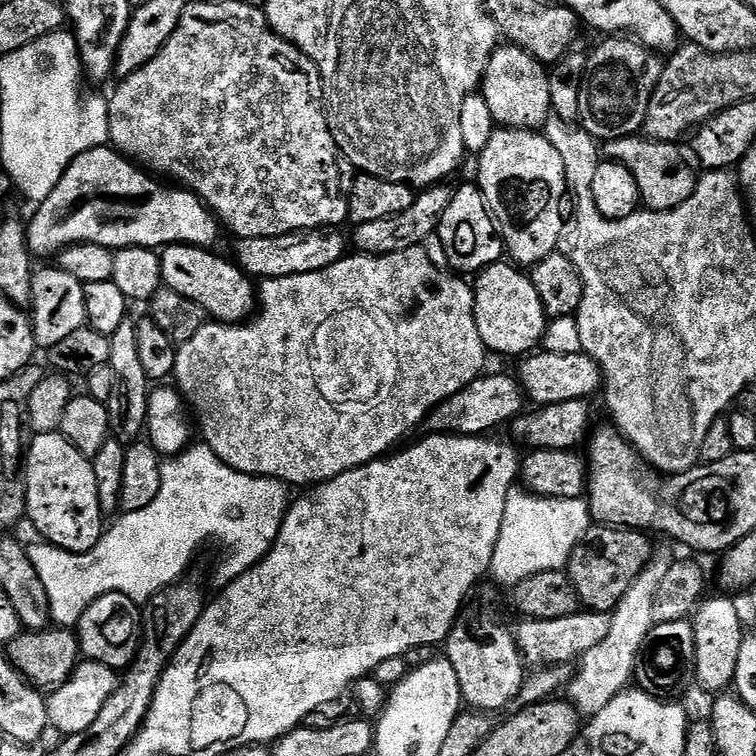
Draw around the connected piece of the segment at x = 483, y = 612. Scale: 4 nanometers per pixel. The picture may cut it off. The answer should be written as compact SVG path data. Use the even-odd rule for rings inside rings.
M488 608L461 611L446 641L446 658L458 674L460 699L469 709L497 714L507 704L516 704L526 675L520 649L511 627L507 628Z

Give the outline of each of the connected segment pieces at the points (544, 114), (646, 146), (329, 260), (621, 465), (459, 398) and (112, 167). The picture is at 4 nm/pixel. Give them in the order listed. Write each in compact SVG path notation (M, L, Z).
M501 43L486 66L482 95L490 106L493 125L518 130L540 130L547 125L552 111L549 69L516 44Z
M637 134L607 141L603 145L602 156L605 161L621 164L626 170L630 170L638 186L640 204L647 211L665 212L682 206L682 202L686 202L686 198L694 194L698 179L697 173L692 173L693 165L684 161L683 154L676 147L675 143L662 144L658 140L650 140Z
M335 227L307 228L304 232L287 232L281 236L240 238L235 243L234 263L244 271L245 276L260 282L326 270L326 266L334 266L334 262L344 259L350 248L349 237L345 233L343 236Z
M607 427L598 432L593 431L586 444L586 449L588 448L588 456L586 455L588 510L597 525L629 530L643 529L645 527L643 525L644 511L654 507L656 500L650 493L644 492L639 478L636 477L638 456L632 445L620 435L615 427Z
M504 372L488 375L482 374L474 382L462 386L458 394L446 398L438 407L431 409L426 419L427 431L445 436L483 436L495 433L492 431L503 424L504 427L511 425L525 411L524 389L520 387L515 375L507 376Z
M111 146L86 150L86 154L74 158L66 174L62 174L58 186L54 186L50 198L43 200L35 209L32 221L30 219L27 221L28 251L33 257L40 258L52 255L55 257L72 244L97 244L113 250L117 248L160 250L169 244L192 244L196 248L211 249L216 235L222 232L222 228L208 205L200 201L193 192L159 182L164 183L153 178L128 157L121 156Z

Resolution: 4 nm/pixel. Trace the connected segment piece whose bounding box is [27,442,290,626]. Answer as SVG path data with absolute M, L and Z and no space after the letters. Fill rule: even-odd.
M195 444L185 448L180 455L163 461L162 486L158 486L158 498L154 498L154 502L150 502L146 510L123 513L119 517L121 520L105 531L90 552L67 552L47 542L27 545L30 562L34 562L34 570L38 570L42 586L46 586L46 598L50 598L53 625L79 625L86 606L90 606L90 602L107 592L126 594L137 602L151 600L163 588L177 583L183 577L180 575L191 566L196 551L211 540L217 540L225 548L224 561L216 568L217 585L220 586L246 574L246 570L266 558L282 530L284 515L288 513L289 489L270 476L242 474L226 466L226 462L219 460L207 444Z

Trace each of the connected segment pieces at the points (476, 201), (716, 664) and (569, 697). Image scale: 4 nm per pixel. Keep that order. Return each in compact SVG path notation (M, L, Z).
M469 182L453 191L450 202L436 225L435 235L440 236L440 248L448 259L447 267L456 274L479 274L491 264L501 263L505 255L504 244L500 241L500 234L496 224L488 213L486 202L482 198L479 187Z
M708 596L700 602L692 621L692 633L696 640L692 676L696 678L699 688L709 696L725 693L736 679L738 653L746 635L745 629L742 630L743 617L736 612L731 597Z
M657 547L652 553L652 559L641 570L638 578L626 590L626 594L616 603L611 613L610 634L594 650L581 656L574 675L566 685L566 700L576 708L581 717L591 718L597 716L619 692L625 691L633 679L636 669L636 660L640 656L640 647L646 642L646 634L652 629L652 611L654 610L654 594L658 594L658 585L662 578L666 578L670 566L674 562L666 549Z

